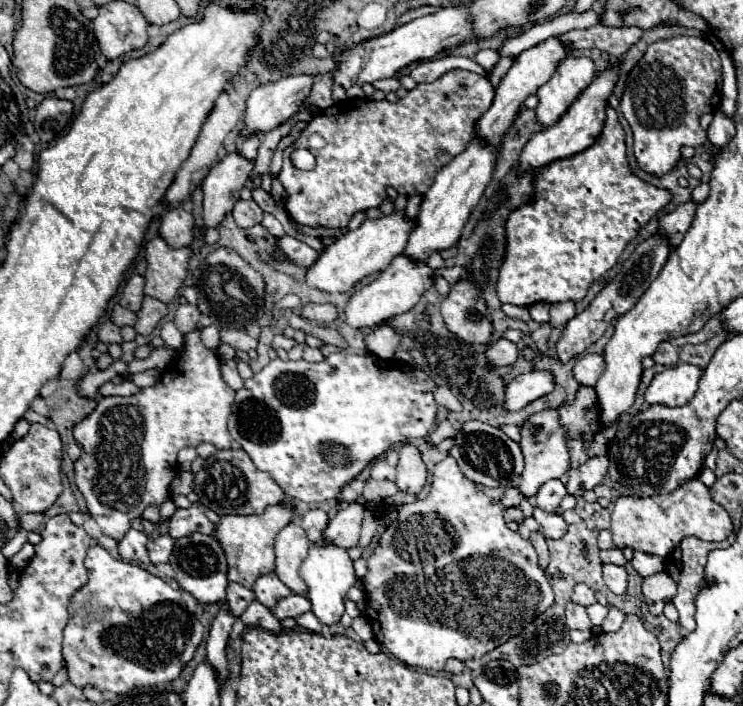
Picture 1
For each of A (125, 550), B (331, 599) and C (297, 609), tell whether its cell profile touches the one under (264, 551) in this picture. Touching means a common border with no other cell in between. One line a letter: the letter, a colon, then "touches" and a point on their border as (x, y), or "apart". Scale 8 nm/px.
A: apart
B: apart
C: apart

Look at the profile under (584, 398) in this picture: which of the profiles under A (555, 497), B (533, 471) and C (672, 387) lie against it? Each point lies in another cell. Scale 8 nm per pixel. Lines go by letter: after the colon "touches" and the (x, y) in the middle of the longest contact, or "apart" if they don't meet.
A: apart
B: touches (560, 425)
C: apart

